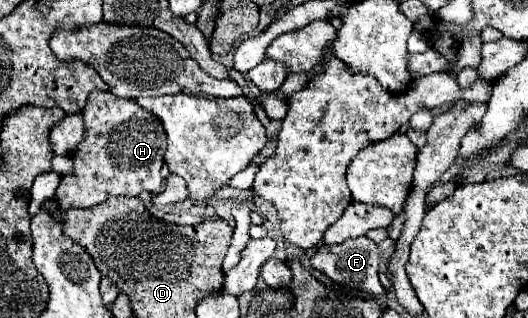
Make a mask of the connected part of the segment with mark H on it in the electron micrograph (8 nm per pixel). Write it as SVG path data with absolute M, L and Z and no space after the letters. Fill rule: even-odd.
M110 90L90 92L84 108L86 138L72 152L74 176L62 178L56 200L62 208L90 208L112 196L138 196L142 190L158 192L162 186L160 170L166 154L166 132L162 122L142 110L134 100L118 98Z

